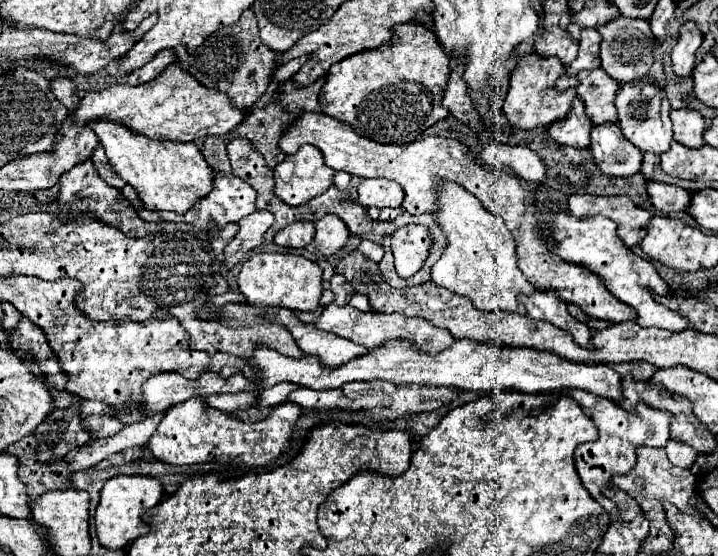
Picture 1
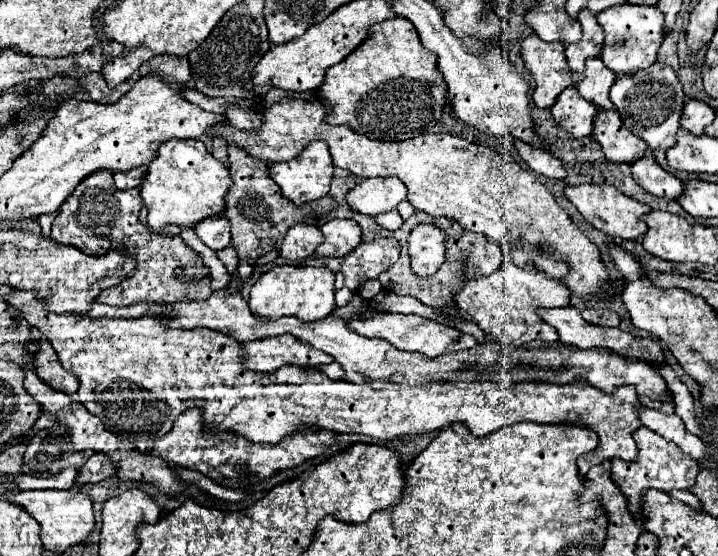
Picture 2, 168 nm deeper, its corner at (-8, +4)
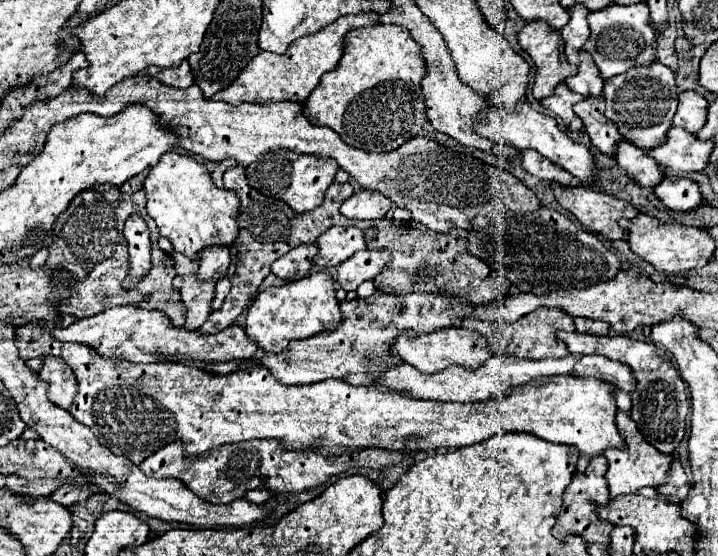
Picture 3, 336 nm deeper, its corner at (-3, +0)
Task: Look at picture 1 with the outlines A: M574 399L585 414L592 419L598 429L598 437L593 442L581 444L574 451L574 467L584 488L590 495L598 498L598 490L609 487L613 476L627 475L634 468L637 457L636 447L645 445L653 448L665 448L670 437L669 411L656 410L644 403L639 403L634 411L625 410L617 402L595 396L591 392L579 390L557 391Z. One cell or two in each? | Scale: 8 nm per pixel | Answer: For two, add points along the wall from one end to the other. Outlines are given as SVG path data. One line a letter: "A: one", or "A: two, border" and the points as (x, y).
A: one

